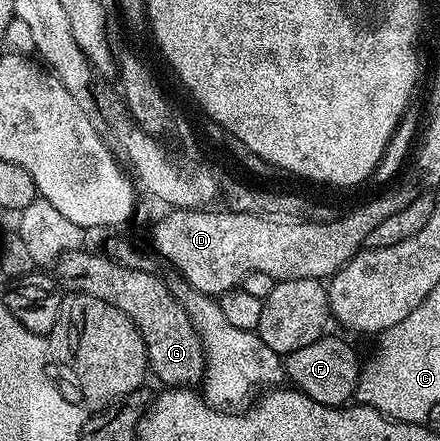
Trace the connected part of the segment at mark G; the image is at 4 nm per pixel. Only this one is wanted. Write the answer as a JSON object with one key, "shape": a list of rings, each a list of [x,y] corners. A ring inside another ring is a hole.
{"shape":[[[93,250],[70,251],[63,255],[56,264],[56,275],[61,286],[67,292],[88,293],[116,305],[124,317],[131,319],[146,346],[146,362],[149,370],[166,383],[167,388],[189,388],[203,378],[206,370],[206,357],[202,354],[202,342],[183,309],[182,302],[173,290],[166,288],[166,283],[150,271],[141,271],[138,265],[117,263],[109,254],[93,255]]]}

